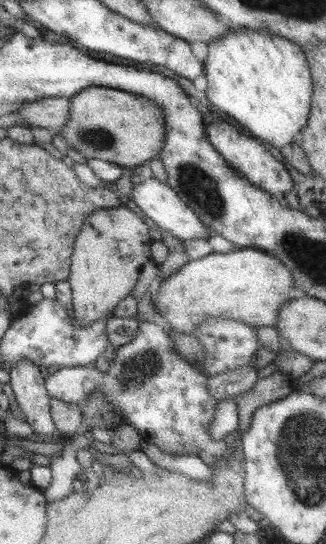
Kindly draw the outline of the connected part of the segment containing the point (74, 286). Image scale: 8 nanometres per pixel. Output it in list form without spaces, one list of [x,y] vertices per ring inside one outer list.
[[[126,206],[96,208],[84,218],[72,248],[70,271],[65,279],[71,289],[76,326],[83,328],[106,316],[123,297],[130,294],[142,265],[151,260],[153,239],[149,237],[148,229],[144,220]]]

